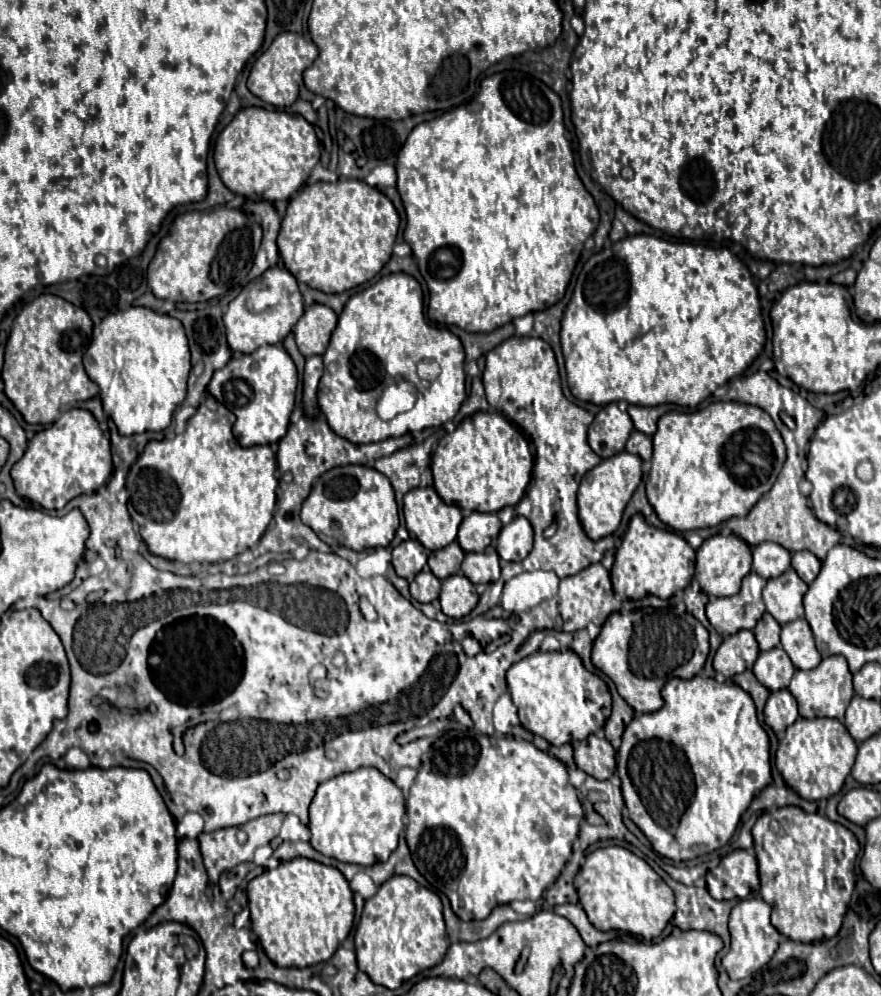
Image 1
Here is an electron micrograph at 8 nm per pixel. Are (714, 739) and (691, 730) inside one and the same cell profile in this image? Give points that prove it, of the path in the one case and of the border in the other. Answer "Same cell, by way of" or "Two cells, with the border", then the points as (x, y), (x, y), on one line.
Same cell, by way of (702, 733)

